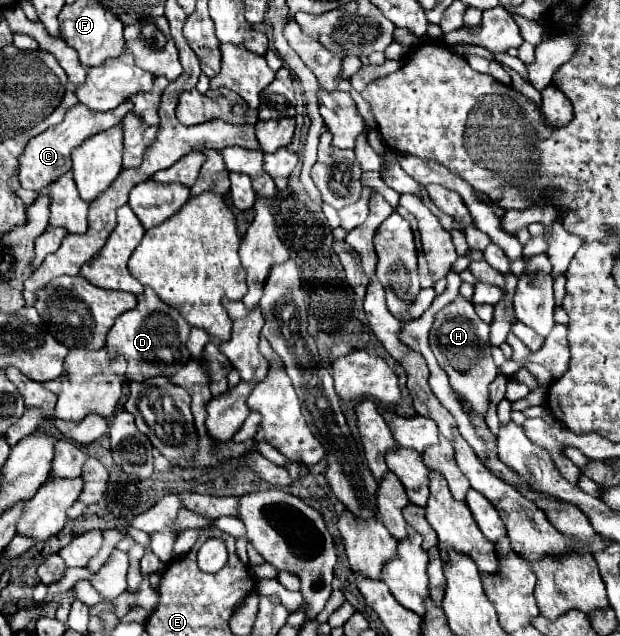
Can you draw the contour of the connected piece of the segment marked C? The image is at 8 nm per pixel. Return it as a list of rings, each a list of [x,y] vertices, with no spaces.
[[[124,101],[120,107],[116,107],[112,111],[106,111],[106,113],[90,111],[82,103],[70,107],[66,111],[64,121],[60,125],[46,129],[44,133],[40,133],[34,139],[30,139],[30,143],[26,145],[26,149],[24,149],[22,157],[20,157],[20,183],[22,183],[22,187],[24,189],[32,189],[32,191],[42,191],[42,189],[50,187],[60,175],[70,171],[70,167],[72,167],[70,153],[74,151],[74,147],[78,147],[84,139],[122,123],[126,113],[130,113],[130,111],[132,111],[130,101]]]

